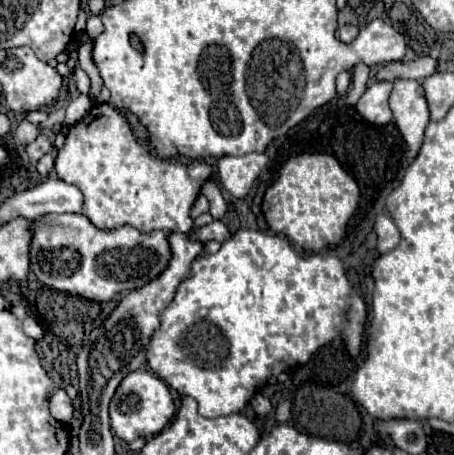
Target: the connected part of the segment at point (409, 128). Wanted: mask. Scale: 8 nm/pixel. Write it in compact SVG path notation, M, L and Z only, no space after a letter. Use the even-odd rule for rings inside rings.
M397 78L393 82L393 94L389 98L395 124L409 146L409 162L417 156L423 132L429 124L429 110L423 94L423 86L417 80Z

